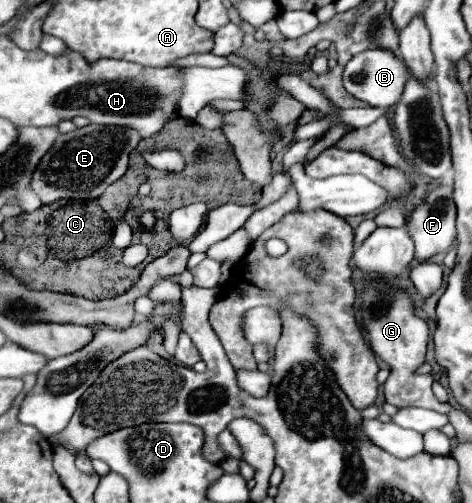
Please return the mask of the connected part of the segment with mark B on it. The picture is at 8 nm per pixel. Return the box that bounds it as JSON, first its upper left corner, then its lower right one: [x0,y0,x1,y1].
[343,50,411,108]

